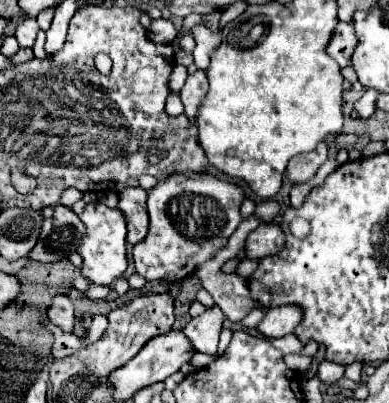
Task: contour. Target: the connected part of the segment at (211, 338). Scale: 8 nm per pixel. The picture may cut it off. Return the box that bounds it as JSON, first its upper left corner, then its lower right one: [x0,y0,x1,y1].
[183,306,225,354]

